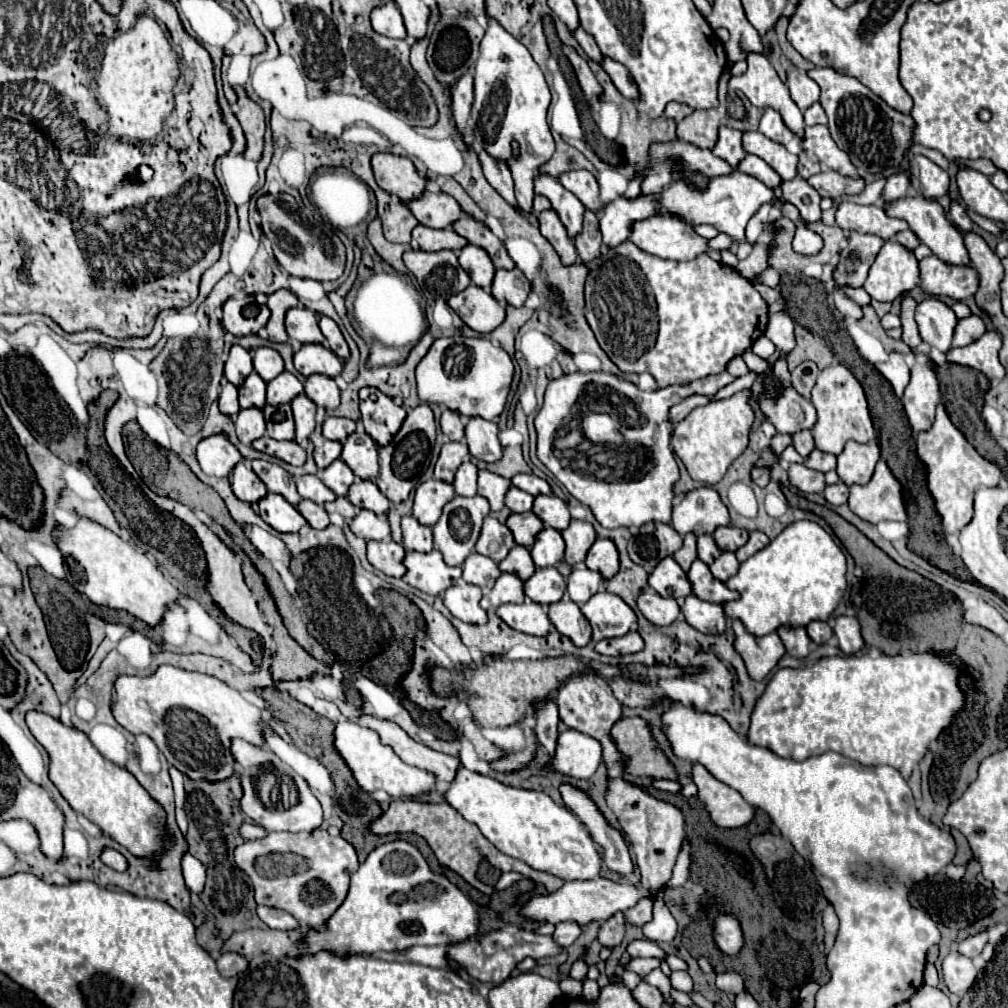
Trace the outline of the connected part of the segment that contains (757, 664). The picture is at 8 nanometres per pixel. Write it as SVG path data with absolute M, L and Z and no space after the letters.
M733 619L731 623L733 623L731 627L735 631L735 637L737 637L735 649L743 657L749 675L755 681L765 679L765 675L785 655L785 645L779 639L779 633L769 633L765 637L753 637L753 633L749 633L745 625L741 625L741 621Z

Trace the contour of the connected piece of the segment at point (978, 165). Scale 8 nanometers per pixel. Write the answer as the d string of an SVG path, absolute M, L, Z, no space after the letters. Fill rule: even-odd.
M963 159L963 161L959 161L959 165L969 165L969 167L981 171L987 177L991 177L997 171L997 167L989 159L975 159L975 161L973 159Z

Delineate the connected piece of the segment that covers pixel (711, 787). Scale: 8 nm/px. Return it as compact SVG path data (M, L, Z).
M693 765L693 781L699 789L699 799L719 827L743 827L753 821L755 807L749 805L735 789L717 781L703 765Z

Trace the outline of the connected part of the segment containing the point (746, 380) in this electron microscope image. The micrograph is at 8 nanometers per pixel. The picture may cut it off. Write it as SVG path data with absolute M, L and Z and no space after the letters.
M747 373L747 375L743 375L743 377L739 377L735 383L723 387L723 389L715 395L715 399L727 399L727 397L731 397L731 395L743 391L743 389L749 389L757 379L759 379L757 373Z

